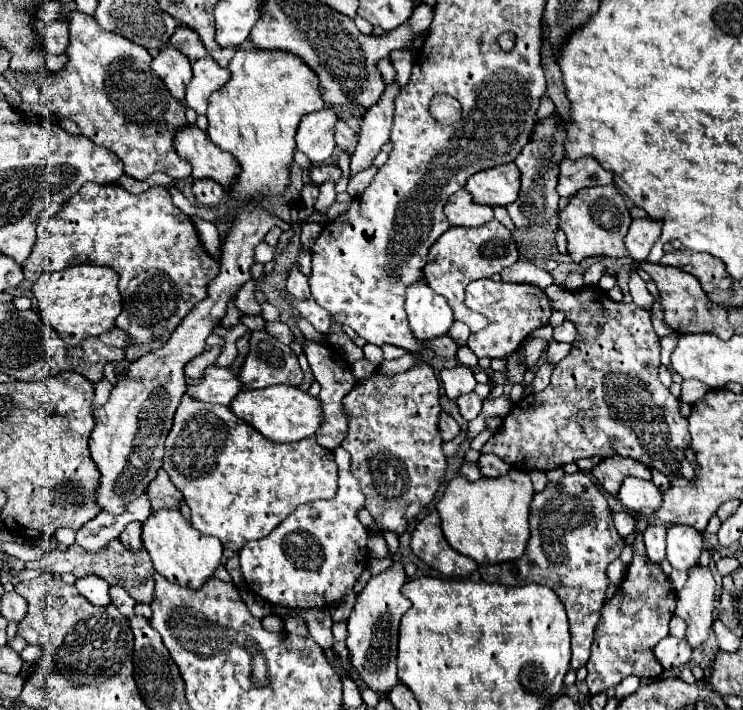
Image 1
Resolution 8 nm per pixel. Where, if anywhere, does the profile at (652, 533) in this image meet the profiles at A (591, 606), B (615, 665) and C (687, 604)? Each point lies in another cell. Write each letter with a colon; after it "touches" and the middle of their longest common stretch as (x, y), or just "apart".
A: apart
B: touches (645, 547)
C: apart

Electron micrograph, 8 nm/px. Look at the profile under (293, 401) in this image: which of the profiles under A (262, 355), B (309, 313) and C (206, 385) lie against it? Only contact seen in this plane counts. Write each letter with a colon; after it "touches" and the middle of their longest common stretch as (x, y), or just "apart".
A: touches (272, 384)
B: apart
C: touches (235, 396)

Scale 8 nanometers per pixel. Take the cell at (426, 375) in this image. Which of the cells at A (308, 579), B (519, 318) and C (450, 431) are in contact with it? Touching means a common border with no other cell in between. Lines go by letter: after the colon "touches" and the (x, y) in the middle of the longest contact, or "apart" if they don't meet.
A: touches (354, 475)
B: apart
C: touches (437, 427)

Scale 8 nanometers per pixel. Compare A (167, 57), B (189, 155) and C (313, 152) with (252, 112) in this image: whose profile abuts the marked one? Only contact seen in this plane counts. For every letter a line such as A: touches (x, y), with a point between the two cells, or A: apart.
A: apart
B: touches (229, 153)
C: touches (300, 122)

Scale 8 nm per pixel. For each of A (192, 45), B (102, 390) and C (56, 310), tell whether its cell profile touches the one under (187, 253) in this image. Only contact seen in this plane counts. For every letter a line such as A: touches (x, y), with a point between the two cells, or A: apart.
A: apart
B: apart
C: touches (101, 265)

